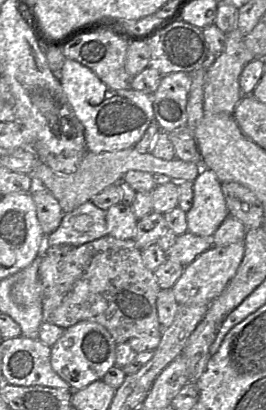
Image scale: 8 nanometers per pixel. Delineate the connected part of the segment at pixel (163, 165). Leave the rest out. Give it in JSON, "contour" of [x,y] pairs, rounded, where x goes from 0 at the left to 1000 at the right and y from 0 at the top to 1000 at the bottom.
{"contour":[[[504,359],[425,368],[350,373],[323,368],[293,412],[267,424],[222,424],[150,390],[132,405],[117,432],[147,434],[184,466],[226,495],[241,522],[263,520],[301,500],[342,490],[342,485],[417,451],[436,451],[459,441],[462,429],[489,415],[538,417],[564,424],[617,424],[654,441],[729,441],[752,417],[756,400],[695,395],[677,388],[609,390],[568,373],[523,373]]]}

